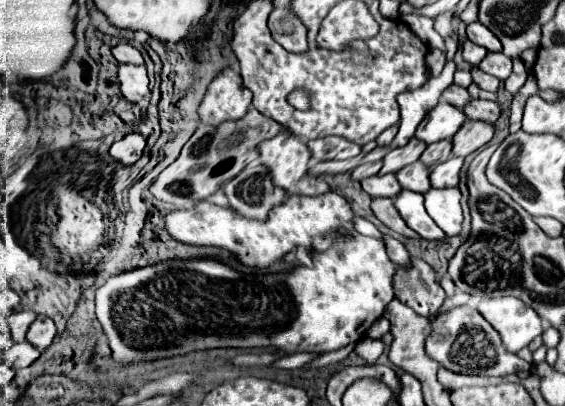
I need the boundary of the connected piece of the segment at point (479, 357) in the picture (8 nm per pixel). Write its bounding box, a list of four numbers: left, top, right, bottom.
[426,306,532,376]

